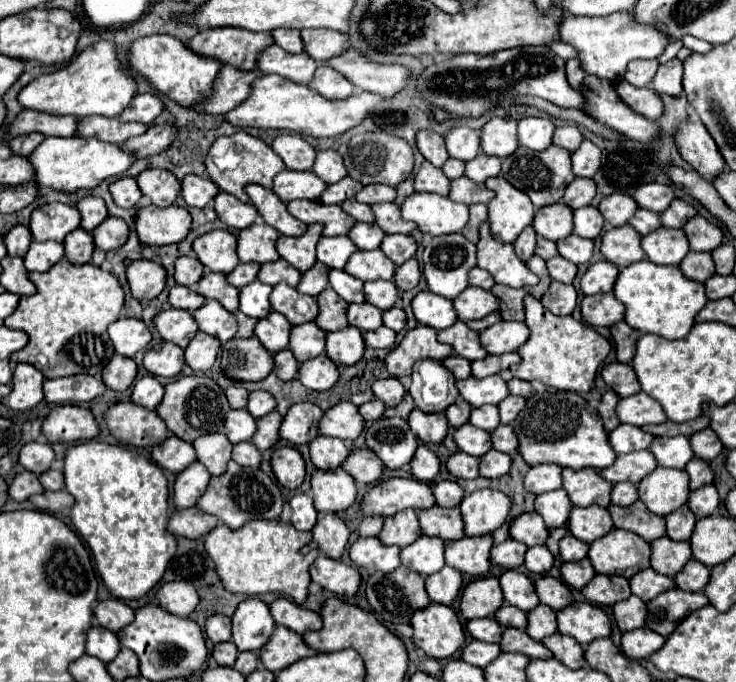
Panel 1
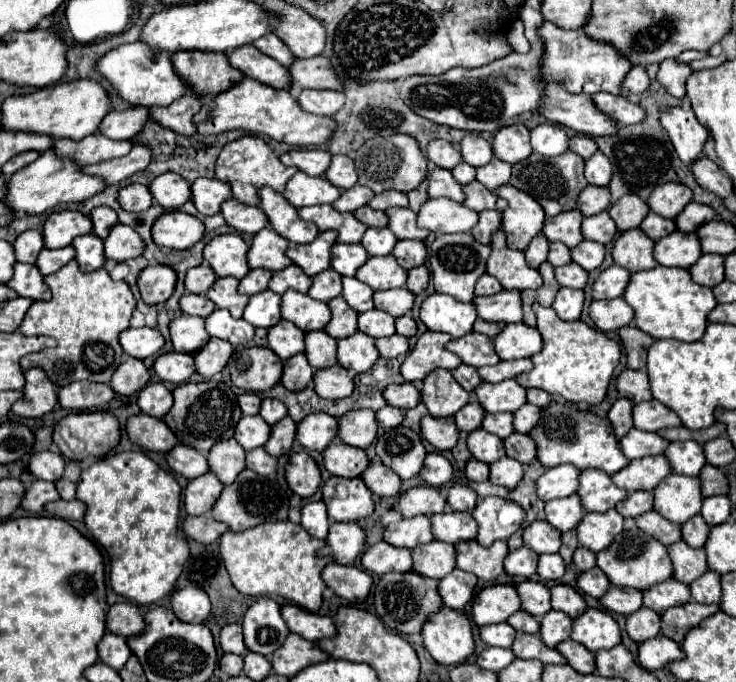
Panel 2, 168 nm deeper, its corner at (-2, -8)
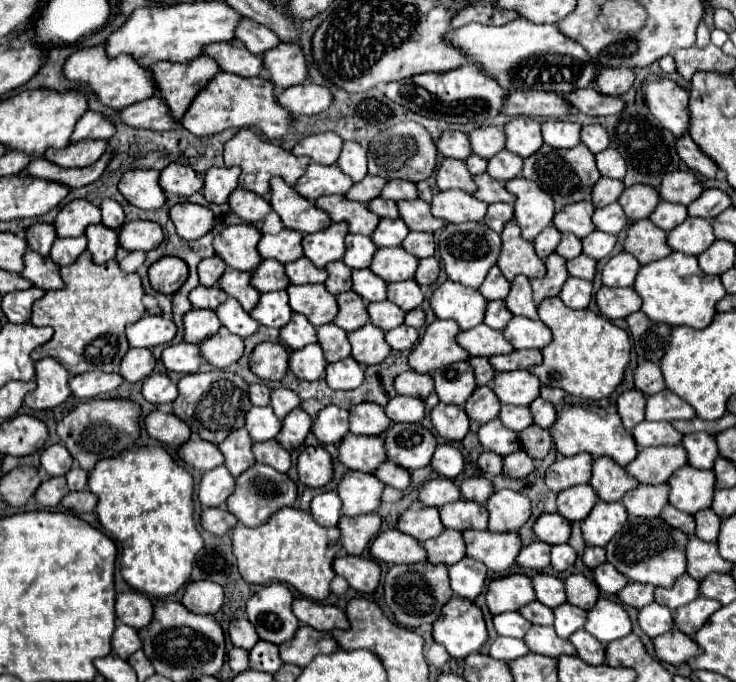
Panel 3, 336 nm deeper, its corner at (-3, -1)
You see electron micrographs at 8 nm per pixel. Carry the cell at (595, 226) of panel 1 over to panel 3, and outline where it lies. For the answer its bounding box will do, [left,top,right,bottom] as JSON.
[592,203,628,235]

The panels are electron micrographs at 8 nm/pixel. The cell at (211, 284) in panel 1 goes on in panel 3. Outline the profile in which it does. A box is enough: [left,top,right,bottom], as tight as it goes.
[218,269,260,311]

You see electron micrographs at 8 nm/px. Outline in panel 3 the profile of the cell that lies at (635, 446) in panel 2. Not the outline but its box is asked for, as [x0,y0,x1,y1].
[632,421,682,447]

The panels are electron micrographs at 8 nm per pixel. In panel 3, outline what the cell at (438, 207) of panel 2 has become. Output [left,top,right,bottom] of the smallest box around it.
[432,189,486,223]

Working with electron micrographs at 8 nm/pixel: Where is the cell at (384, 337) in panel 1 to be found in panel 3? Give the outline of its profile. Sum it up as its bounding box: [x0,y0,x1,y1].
[386,325,418,351]

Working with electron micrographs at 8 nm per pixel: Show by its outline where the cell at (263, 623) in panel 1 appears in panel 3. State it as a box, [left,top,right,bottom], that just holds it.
[246,583,300,645]

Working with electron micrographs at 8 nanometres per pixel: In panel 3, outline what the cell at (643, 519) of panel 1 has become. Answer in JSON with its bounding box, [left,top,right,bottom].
[660,505,696,535]

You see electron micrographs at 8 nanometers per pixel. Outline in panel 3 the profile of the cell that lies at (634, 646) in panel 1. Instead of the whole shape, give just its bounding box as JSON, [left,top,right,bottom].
[654,629,700,665]

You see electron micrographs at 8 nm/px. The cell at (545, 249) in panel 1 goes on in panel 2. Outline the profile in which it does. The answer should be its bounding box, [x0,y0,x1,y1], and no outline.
[547,242,571,266]

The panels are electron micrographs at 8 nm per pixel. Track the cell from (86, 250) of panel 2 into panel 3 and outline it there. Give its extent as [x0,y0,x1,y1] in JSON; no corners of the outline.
[86,225,118,263]

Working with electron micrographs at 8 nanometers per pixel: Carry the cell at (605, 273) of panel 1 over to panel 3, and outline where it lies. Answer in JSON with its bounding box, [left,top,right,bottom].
[602,251,640,287]

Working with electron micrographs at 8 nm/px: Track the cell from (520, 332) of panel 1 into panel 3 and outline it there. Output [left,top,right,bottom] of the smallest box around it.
[502,317,552,349]

